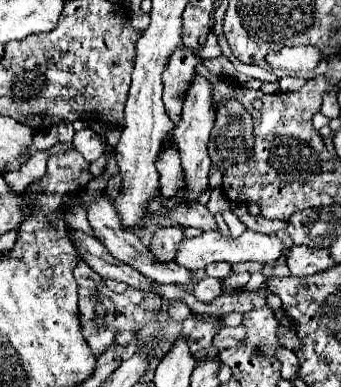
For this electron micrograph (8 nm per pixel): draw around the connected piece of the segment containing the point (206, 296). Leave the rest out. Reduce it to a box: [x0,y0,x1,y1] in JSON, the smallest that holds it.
[192,276,222,304]

